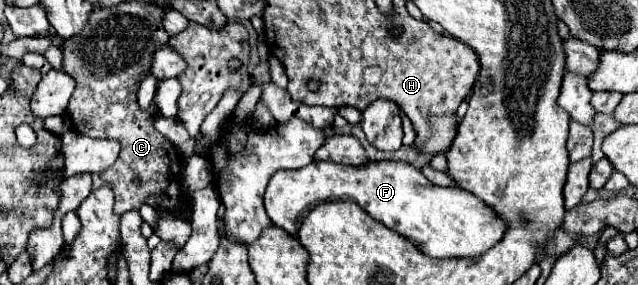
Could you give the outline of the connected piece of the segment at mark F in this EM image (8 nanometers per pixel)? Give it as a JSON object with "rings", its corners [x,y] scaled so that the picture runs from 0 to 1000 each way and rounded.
{"rings":[[[487,568],[469,596],[437,596],[418,646],[415,737],[425,779],[462,828],[475,758],[513,702],[550,702],[563,716],[585,772],[644,842],[676,905],[745,905],[754,898],[773,842],[785,842],[795,786],[745,681],[726,660],[691,660],[676,646],[660,596],[638,568],[578,568],[566,589]]]}

